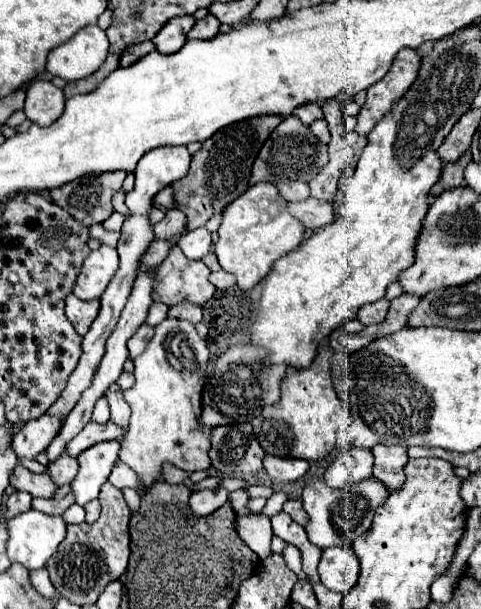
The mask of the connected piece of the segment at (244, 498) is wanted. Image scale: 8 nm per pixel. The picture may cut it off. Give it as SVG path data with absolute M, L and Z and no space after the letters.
M246 490L232 492L230 498L232 498L232 506L234 506L234 510L240 512L240 516L248 516L248 514L252 514L250 508L248 508L248 500L250 500L250 498L248 498L248 492L246 492Z

